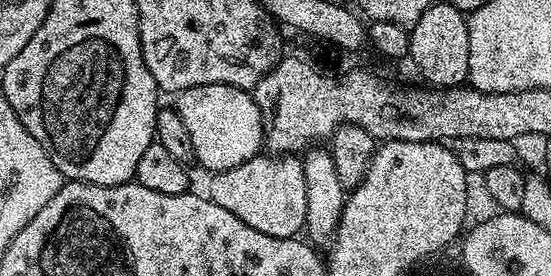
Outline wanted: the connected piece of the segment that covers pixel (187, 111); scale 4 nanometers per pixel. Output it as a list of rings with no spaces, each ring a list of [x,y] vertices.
[[[211,83],[181,91],[175,99],[174,108],[181,115],[182,122],[190,133],[191,144],[194,145],[195,162],[201,163],[206,170],[212,171],[211,173],[225,175],[237,171],[257,159],[263,151],[269,150],[268,106],[265,105],[263,94],[257,88],[248,87],[245,83]]]

